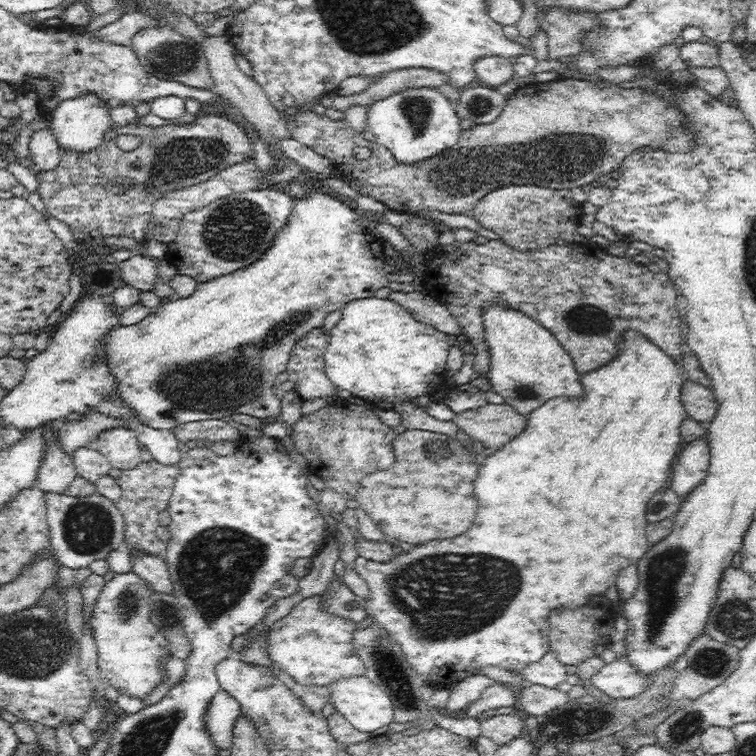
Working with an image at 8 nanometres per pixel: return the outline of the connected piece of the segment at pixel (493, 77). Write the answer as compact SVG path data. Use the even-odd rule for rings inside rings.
M486 55L474 61L473 69L476 80L480 80L495 88L504 84L508 79L515 78L513 64L508 57Z

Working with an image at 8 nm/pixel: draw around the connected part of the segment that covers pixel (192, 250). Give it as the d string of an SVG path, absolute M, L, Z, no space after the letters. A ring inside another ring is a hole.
M273 185L218 198L208 206L189 212L182 217L175 239L167 243L166 259L177 268L179 274L191 276L199 283L220 278L224 274L232 274L234 270L240 270L255 260L260 260L270 250L278 230L282 230L288 224L293 202L294 198L289 195L287 189Z

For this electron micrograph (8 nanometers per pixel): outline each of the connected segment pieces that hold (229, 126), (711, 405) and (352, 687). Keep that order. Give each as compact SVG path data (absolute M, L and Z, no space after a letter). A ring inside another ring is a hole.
M206 114L203 116L196 116L196 119L189 124L175 123L158 127L146 126L139 122L128 124L126 126L116 127L112 125L109 130L105 132L102 143L100 143L97 147L94 147L92 150L80 153L76 151L70 151L70 149L63 150L62 148L61 159L58 163L58 166L55 166L51 171L41 171L40 174L38 174L37 181L39 185L37 192L40 194L40 198L42 198L42 202L45 204L45 214L47 216L53 216L56 218L56 220L60 220L60 222L64 222L64 224L69 226L76 240L76 243L73 246L75 251L81 253L82 255L89 255L91 258L99 258L107 252L107 247L104 244L104 240L106 240L108 236L128 236L128 238L134 238L136 241L141 241L142 239L147 238L150 234L150 230L152 230L151 205L156 202L158 198L162 198L164 194L168 192L174 192L174 190L178 190L180 188L188 188L190 186L200 184L201 182L212 178L221 170L224 170L233 164L242 162L244 159L249 159L252 157L252 149L249 142L250 139L242 127L240 127L237 123L229 120L228 117L224 117L222 115L218 116ZM123 134L139 136L142 139L142 142L138 148L132 151L122 151L116 145L115 139L119 135Z
M685 381L681 400L689 416L706 426L713 420L719 408L712 387L694 381Z
M366 675L342 678L330 686L330 703L334 711L340 712L346 720L362 733L373 735L384 731L393 722L394 711L390 695L377 684L366 678Z

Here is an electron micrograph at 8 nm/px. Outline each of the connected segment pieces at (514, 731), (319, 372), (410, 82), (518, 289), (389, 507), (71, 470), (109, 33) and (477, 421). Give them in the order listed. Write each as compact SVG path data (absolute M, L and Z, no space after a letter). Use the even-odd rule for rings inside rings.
M519 710L510 714L500 714L481 720L481 734L491 738L498 746L522 735L524 716Z
M320 327L298 340L292 348L287 378L294 382L296 393L304 402L319 397L332 397L338 390L325 372L324 354L329 341L329 334L325 334Z
M408 67L392 70L376 79L359 94L342 96L335 94L332 108L345 112L350 105L371 105L378 99L386 98L410 87L434 87L448 84L448 75L440 70L422 67Z
M489 240L483 244L474 243L474 241L469 241L462 243L454 252L430 252L426 257L426 270L423 276L423 282L425 286L424 292L432 295L438 299L446 308L450 311L450 314L456 318L461 329L461 333L464 334L468 341L474 346L474 371L481 373L482 376L486 376L490 372L490 358L489 349L486 345L486 333L484 333L484 324L482 320L483 308L488 303L500 303L504 307L510 307L510 309L520 310L526 315L530 315L532 319L540 323L547 330L550 330L554 334L554 337L561 343L561 346L568 352L568 355L573 359L575 368L580 374L584 372L590 372L590 370L596 370L598 366L604 366L606 362L610 362L610 358L614 358L616 354L616 348L620 346L620 338L624 331L636 331L643 336L646 336L654 345L658 346L662 350L665 350L675 362L681 364L683 357L687 351L686 343L687 338L683 336L679 325L680 317L678 316L678 310L676 306L676 297L680 294L679 290L676 288L674 282L670 278L668 272L655 269L649 265L641 265L640 263L634 262L631 256L614 256L606 252L606 249L602 248L595 243L568 243L568 244L554 244L552 246L546 246L543 248L538 248L538 250L530 250L526 252L520 252L511 246L508 246L502 240Z
M406 429L403 433L398 432L394 440L394 467L365 477L355 500L385 536L396 538L397 541L418 545L426 544L434 538L452 538L464 534L474 524L474 514L478 506L478 499L474 495L474 481L478 478L479 470L477 463L476 453L472 450L468 452L458 439L428 430ZM454 490L462 494L458 496L456 504L448 502L448 508L444 508L442 502L446 502L446 494L452 494Z
M44 426L42 437L46 439L46 454L42 458L43 466L38 472L36 483L45 494L62 494L77 476L73 458L57 444L57 434L53 430L47 430Z
M136 8L132 12L124 13L122 16L112 22L112 24L103 26L93 32L93 36L97 40L104 42L113 42L114 44L122 44L131 46L131 38L143 28L150 25L157 25L158 16L144 14L144 10Z
M490 404L468 410L461 413L455 413L453 421L459 426L462 432L468 436L480 440L486 448L500 450L504 444L510 442L515 436L518 436L525 428L527 423L526 415L518 414L514 407L508 404Z

